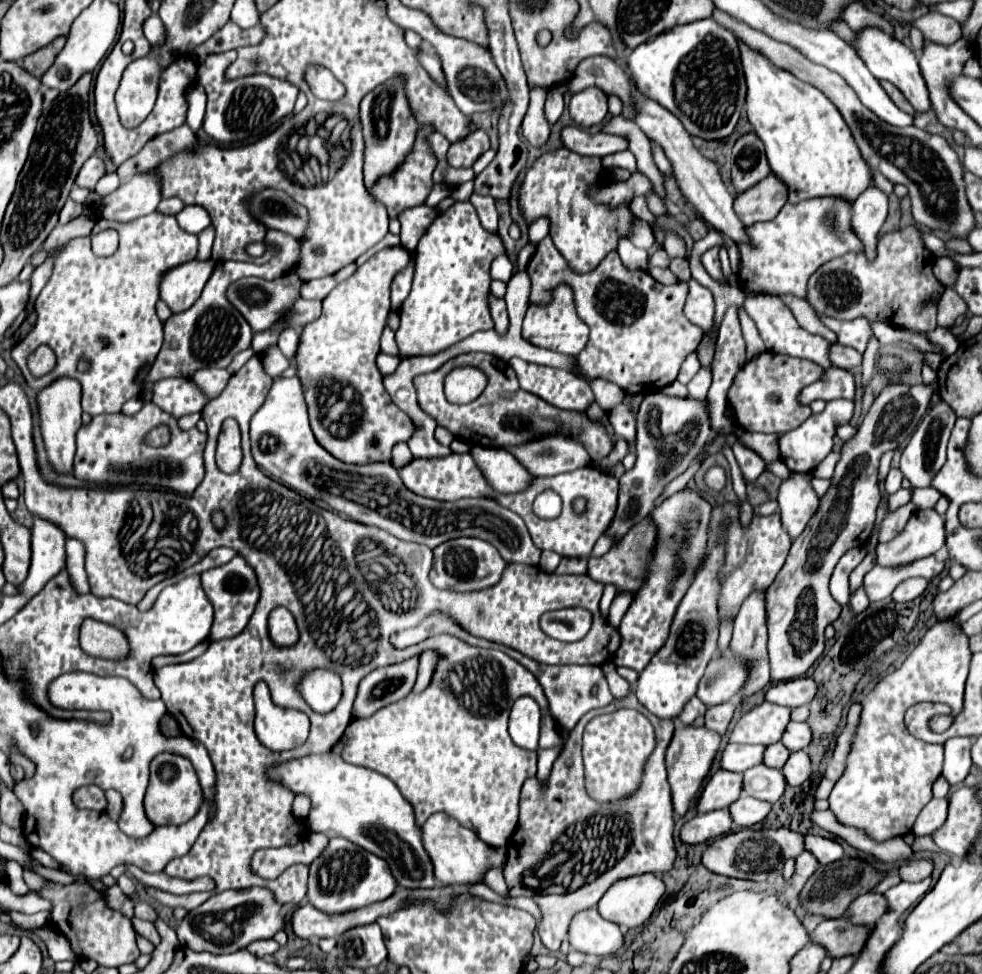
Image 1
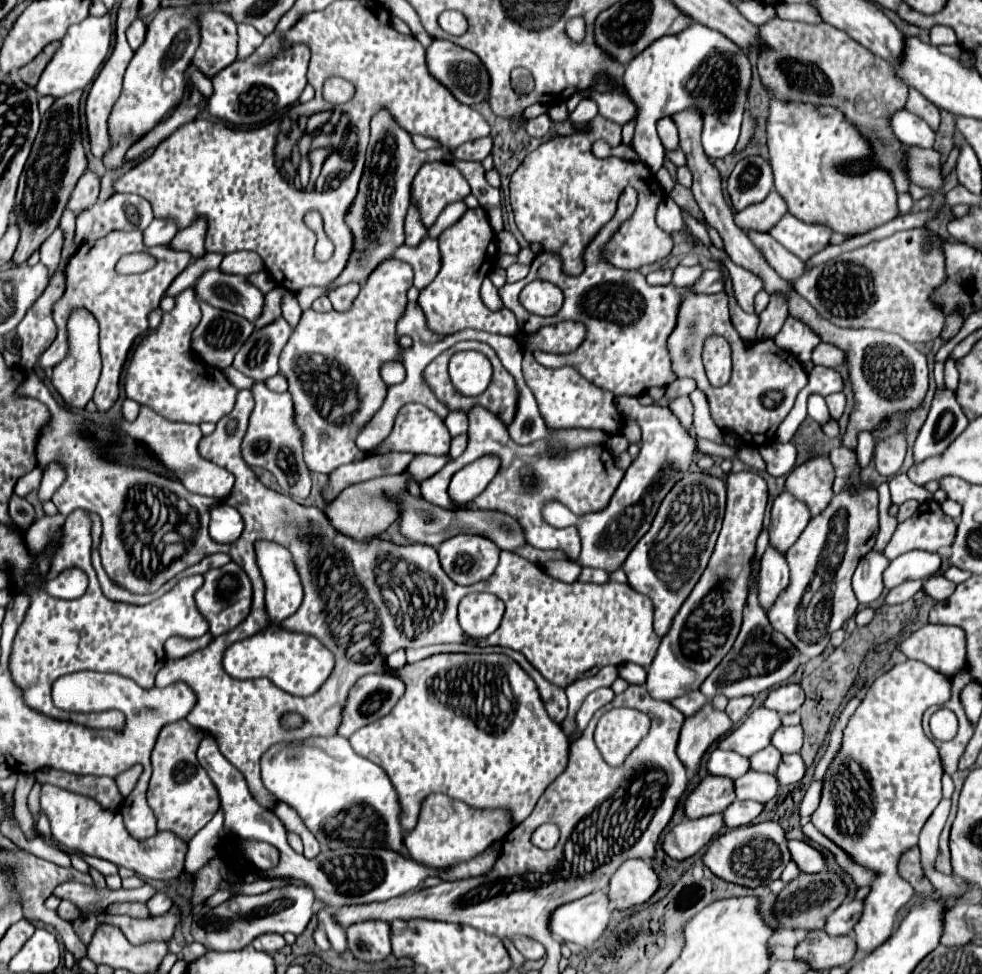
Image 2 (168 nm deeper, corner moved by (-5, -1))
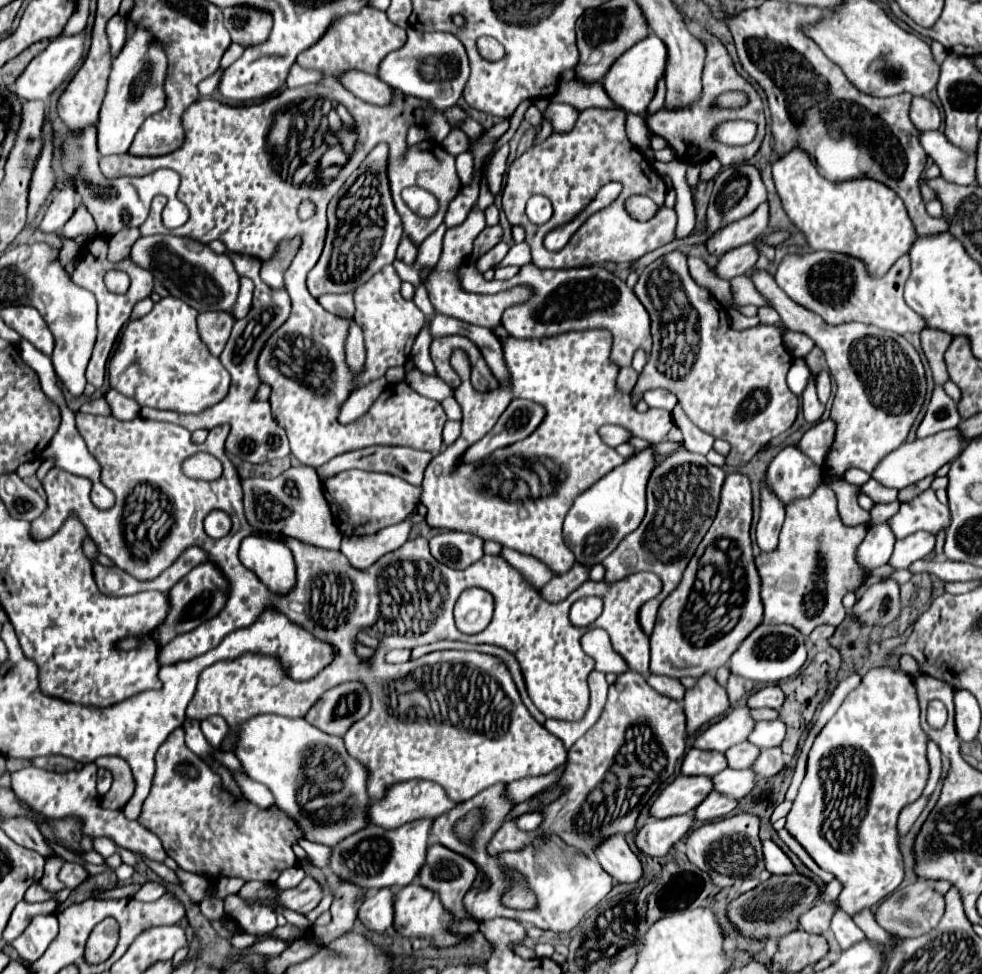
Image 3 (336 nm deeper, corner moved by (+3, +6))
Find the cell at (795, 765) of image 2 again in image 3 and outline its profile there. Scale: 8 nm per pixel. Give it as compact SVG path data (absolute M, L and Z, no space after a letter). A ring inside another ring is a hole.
M770 748L770 750L760 752L758 762L754 762L752 768L760 778L770 778L770 776L776 776L784 766L786 762L784 762L782 748Z

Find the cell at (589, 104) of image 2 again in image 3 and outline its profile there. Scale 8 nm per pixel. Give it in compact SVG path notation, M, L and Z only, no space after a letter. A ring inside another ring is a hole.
M552 102L552 104L548 106L544 118L552 120L554 130L570 130L570 128L574 126L578 114L580 114L580 112L578 112L574 106L570 106L570 104L554 104L554 102Z

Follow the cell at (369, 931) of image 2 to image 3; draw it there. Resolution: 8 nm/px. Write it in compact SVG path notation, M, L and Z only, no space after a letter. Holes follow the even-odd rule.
M378 890L372 892L362 906L358 908L358 922L374 934L384 934L390 926L392 926L392 916L394 916L394 908L392 908L392 898L394 892L392 890Z

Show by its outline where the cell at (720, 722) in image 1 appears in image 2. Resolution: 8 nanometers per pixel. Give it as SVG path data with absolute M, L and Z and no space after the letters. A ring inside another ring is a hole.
M734 697L734 699L728 701L726 713L728 713L728 717L730 717L734 723L738 723L738 721L750 711L752 703L754 703L754 697Z

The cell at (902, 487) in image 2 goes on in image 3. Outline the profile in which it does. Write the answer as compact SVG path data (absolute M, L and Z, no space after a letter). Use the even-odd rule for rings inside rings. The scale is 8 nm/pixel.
M870 478L870 480L862 486L862 492L868 494L874 502L894 502L896 496L898 496L898 490L888 488L888 486L876 482L874 478Z

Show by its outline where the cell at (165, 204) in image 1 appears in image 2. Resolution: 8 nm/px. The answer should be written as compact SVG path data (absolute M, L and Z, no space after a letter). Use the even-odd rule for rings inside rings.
M154 219L154 221L150 223L150 227L144 231L144 245L146 245L146 247L166 245L174 235L176 235L176 225L174 225L172 221Z

